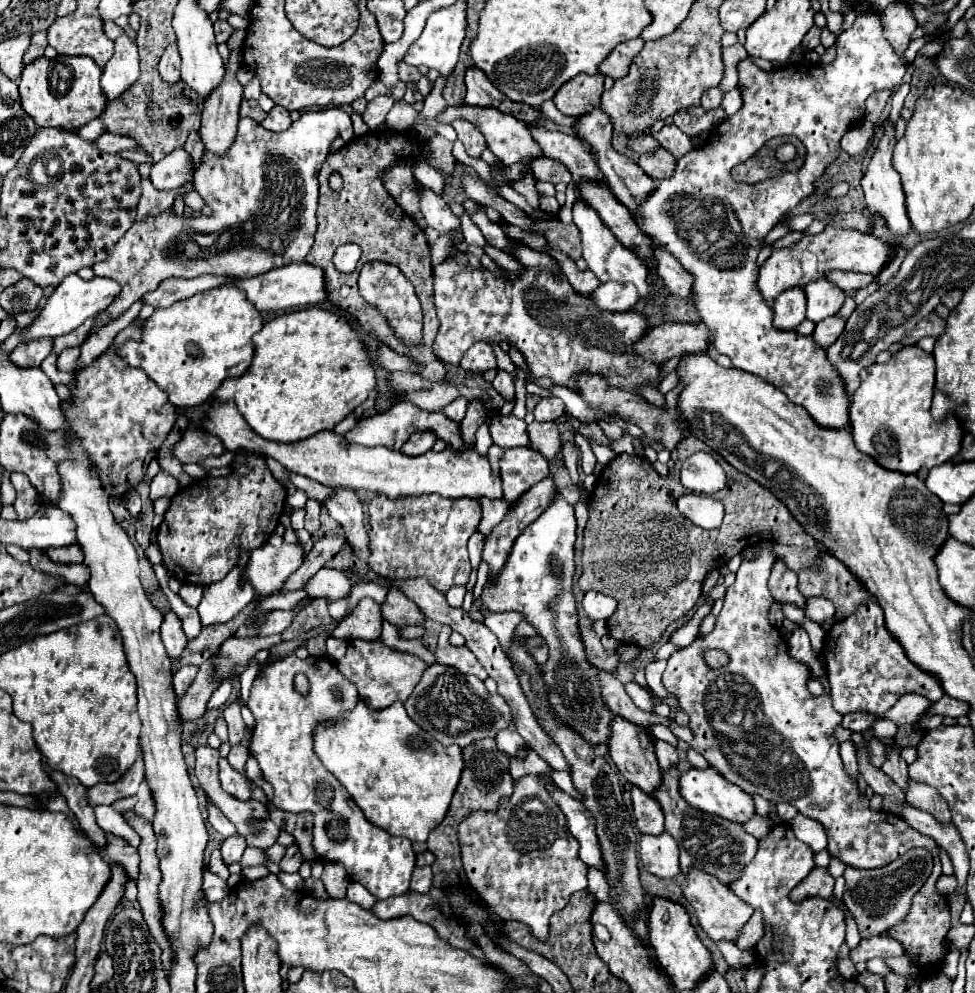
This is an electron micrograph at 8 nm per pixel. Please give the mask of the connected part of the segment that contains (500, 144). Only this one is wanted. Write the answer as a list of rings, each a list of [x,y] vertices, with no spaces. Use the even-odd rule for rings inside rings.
[[[459,104],[459,106],[447,106],[439,116],[437,116],[437,122],[441,124],[451,124],[453,120],[457,118],[463,118],[463,120],[469,120],[471,124],[475,124],[479,128],[479,132],[485,136],[487,140],[487,148],[505,164],[505,166],[511,166],[515,162],[521,162],[523,158],[537,158],[541,156],[541,150],[539,146],[533,142],[531,134],[527,132],[527,126],[517,120],[515,116],[511,114],[505,114],[505,112],[499,112],[497,108],[479,108],[479,106],[467,106],[467,104]]]

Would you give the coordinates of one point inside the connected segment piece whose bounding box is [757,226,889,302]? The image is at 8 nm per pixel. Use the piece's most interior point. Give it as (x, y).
(812, 257)

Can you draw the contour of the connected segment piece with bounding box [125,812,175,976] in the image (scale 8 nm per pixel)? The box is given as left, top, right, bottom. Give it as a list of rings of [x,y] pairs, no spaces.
[[[125,812],[125,818],[131,822],[135,832],[141,836],[141,846],[139,846],[139,880],[137,880],[137,902],[141,906],[143,918],[147,926],[151,928],[153,938],[157,940],[159,948],[163,950],[161,954],[161,964],[167,976],[171,974],[171,964],[175,964],[175,958],[171,956],[171,946],[167,944],[167,936],[163,936],[163,910],[159,908],[159,880],[161,880],[161,870],[159,870],[159,858],[155,854],[157,840],[153,834],[151,824],[145,820],[139,820],[133,812]]]

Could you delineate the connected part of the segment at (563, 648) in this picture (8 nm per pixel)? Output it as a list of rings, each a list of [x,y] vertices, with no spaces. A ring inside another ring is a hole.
[[[555,496],[549,508],[529,524],[515,540],[511,556],[495,582],[485,584],[483,602],[491,612],[521,612],[535,626],[537,634],[549,644],[549,662],[541,668],[549,686],[551,710],[591,744],[609,740],[611,710],[599,694],[595,674],[589,668],[585,646],[579,634],[579,616],[573,598],[573,544],[575,544],[573,506],[563,496]]]

